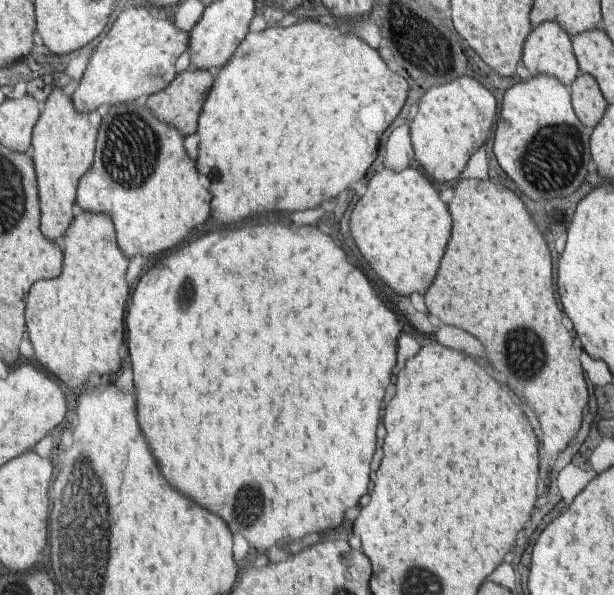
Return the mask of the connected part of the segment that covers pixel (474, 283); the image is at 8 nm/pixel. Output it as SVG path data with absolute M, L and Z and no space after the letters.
M460 179L448 206L453 220L451 238L447 244L446 255L442 258L444 266L440 266L440 278L435 278L431 288L424 294L428 312L439 318L442 325L456 327L476 336L486 348L484 352L490 366L504 376L510 388L514 378L518 380L516 388L520 388L522 392L530 390L530 394L526 396L532 396L532 400L528 398L526 402L534 408L540 422L544 448L549 454L559 454L570 444L570 440L576 437L576 432L580 428L588 404L588 386L584 379L581 360L578 360L584 350L574 348L574 338L568 334L566 326L562 326L564 316L554 296L554 264L550 258L548 244L544 236L538 232L518 194L514 194L497 181Z

